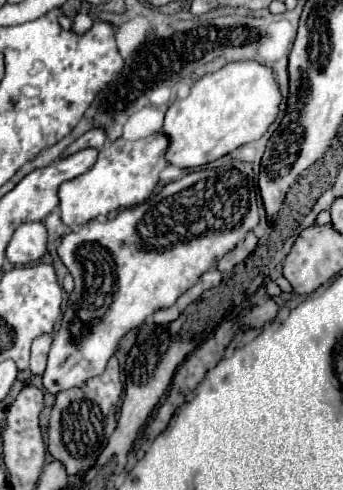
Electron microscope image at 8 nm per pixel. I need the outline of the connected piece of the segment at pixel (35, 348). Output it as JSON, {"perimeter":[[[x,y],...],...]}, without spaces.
{"perimeter":[[[43,334],[43,336],[33,340],[33,346],[31,346],[31,364],[29,364],[33,374],[43,374],[45,372],[47,354],[49,354],[51,342],[53,342],[53,334]]]}

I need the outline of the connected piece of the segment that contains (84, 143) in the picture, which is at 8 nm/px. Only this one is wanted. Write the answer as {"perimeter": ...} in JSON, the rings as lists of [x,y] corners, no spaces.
{"perimeter":[[[93,128],[93,130],[85,132],[81,138],[77,138],[77,140],[67,148],[65,154],[73,154],[73,152],[83,150],[83,148],[87,148],[87,146],[101,148],[105,142],[107,142],[107,132],[105,132],[103,128]]]}

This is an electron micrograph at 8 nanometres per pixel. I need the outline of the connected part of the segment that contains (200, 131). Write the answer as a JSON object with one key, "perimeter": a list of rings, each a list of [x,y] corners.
{"perimeter":[[[231,62],[213,74],[205,74],[191,86],[191,94],[187,98],[175,100],[165,112],[163,134],[169,138],[169,148],[165,156],[167,162],[177,168],[197,168],[215,162],[217,158],[233,152],[235,148],[247,142],[259,140],[275,120],[279,112],[279,102],[281,102],[281,94],[273,78],[273,70],[263,64]]]}

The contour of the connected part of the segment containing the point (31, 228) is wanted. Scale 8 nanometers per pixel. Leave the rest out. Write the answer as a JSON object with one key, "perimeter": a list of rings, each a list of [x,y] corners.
{"perimeter":[[[25,222],[21,224],[9,246],[7,246],[7,260],[15,266],[37,262],[47,250],[47,230],[43,222]]]}

